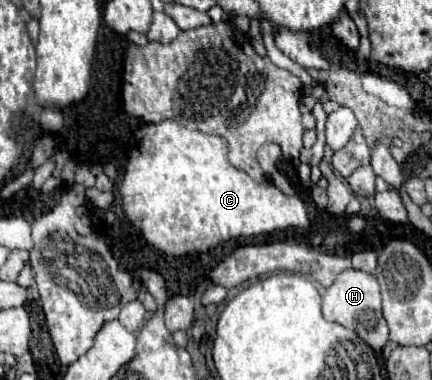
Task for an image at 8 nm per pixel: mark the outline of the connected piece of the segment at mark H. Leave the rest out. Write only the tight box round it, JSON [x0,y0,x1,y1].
[323,270,389,352]

